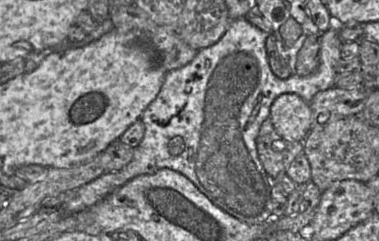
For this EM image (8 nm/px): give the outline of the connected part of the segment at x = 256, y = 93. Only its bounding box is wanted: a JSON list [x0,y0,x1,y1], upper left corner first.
[61,16,341,225]

